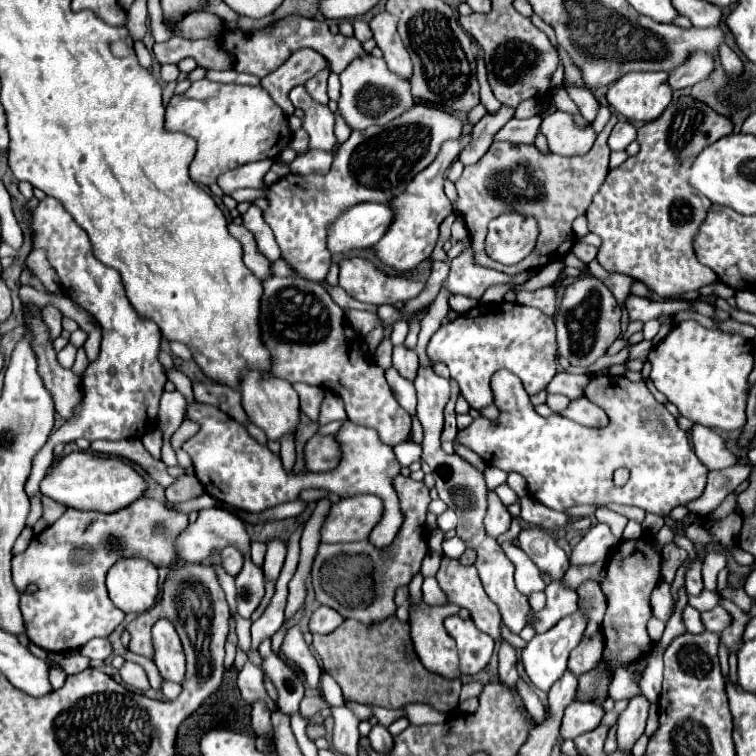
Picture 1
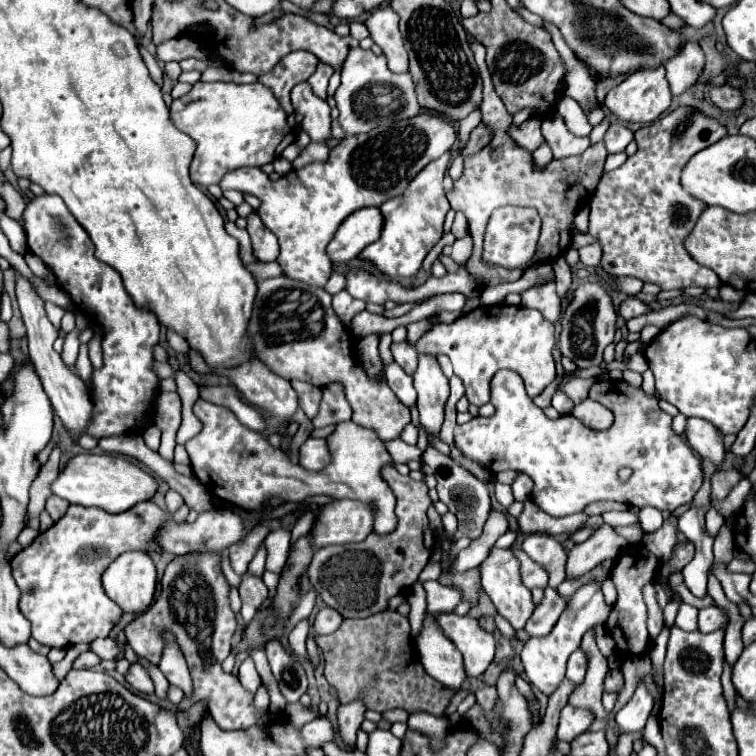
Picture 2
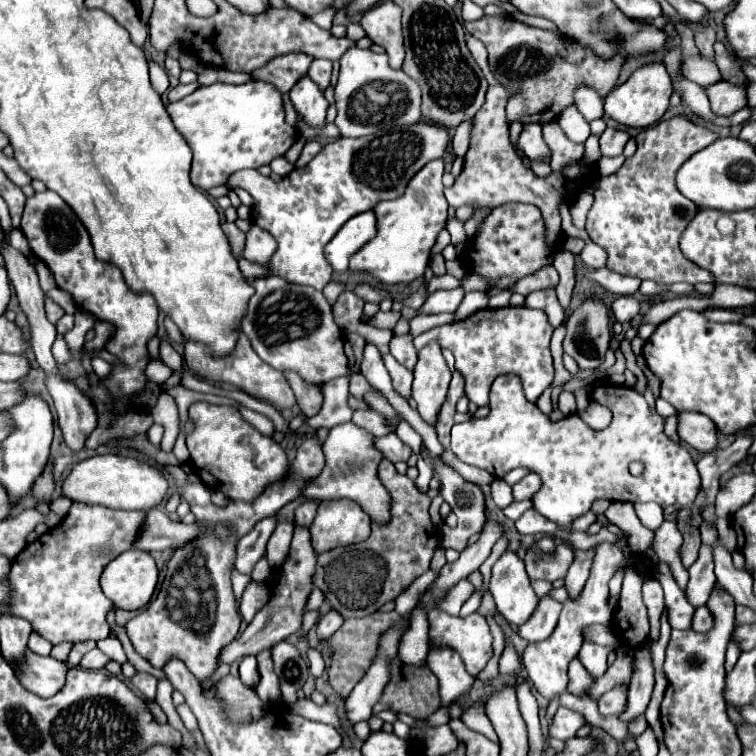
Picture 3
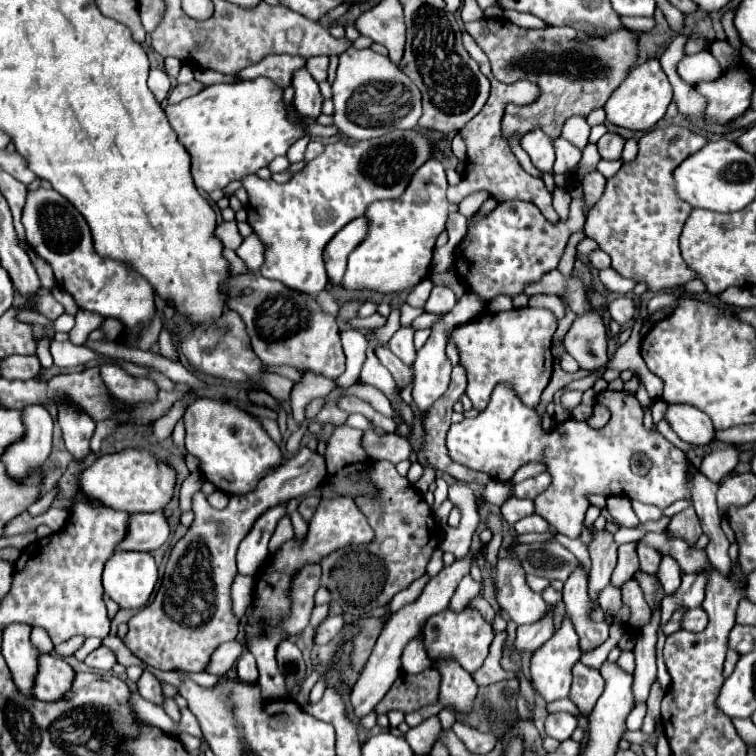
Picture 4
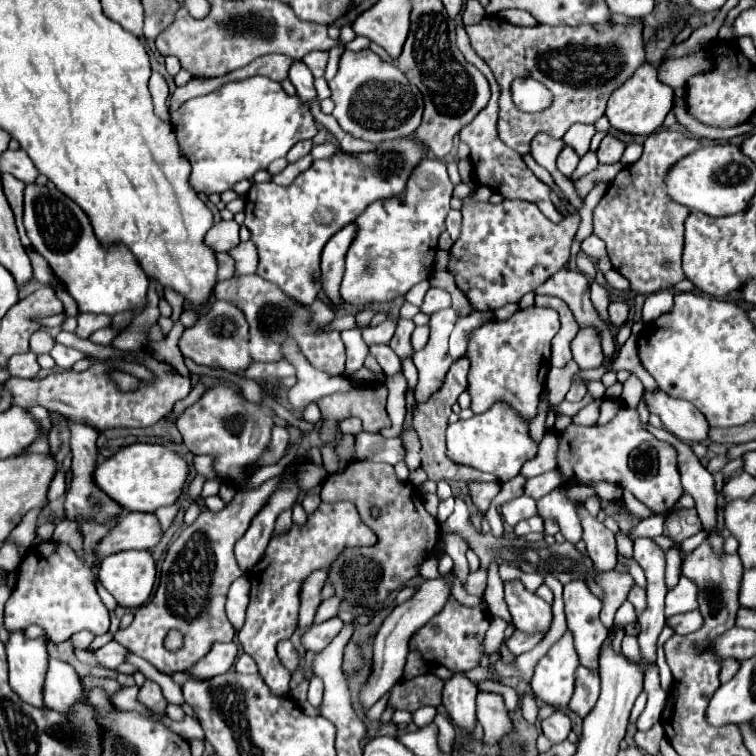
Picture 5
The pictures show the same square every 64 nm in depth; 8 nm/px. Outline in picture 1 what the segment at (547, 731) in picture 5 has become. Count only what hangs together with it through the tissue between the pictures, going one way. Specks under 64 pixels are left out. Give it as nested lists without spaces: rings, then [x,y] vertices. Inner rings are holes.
[[[572,702],[564,710],[562,726],[560,726],[560,738],[562,740],[574,740],[576,736],[594,730],[604,716],[602,706],[596,706],[594,702]]]

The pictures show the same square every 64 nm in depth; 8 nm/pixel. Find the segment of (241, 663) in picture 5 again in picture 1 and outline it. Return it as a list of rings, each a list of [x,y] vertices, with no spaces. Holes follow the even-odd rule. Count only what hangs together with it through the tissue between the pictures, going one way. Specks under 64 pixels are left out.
[[[246,662],[244,668],[238,674],[238,688],[242,692],[242,698],[252,704],[254,700],[264,700],[270,710],[276,710],[274,702],[268,698],[264,690],[264,680],[262,680],[262,670],[256,668],[252,662]]]

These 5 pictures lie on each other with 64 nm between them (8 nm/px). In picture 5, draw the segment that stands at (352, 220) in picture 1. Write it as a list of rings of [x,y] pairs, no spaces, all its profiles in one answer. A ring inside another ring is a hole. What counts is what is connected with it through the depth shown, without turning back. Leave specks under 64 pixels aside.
[[[348,224],[342,230],[338,230],[326,242],[326,246],[322,250],[320,276],[316,278],[316,282],[322,286],[322,292],[328,296],[330,304],[336,310],[344,304],[344,300],[338,294],[338,288],[342,282],[342,272],[344,272],[344,254],[346,254],[354,236],[356,236],[356,228],[354,228],[354,224]]]

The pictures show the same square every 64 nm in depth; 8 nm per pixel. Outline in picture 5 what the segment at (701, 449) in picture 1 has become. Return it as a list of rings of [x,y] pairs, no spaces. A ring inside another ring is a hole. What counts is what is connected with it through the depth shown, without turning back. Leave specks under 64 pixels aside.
[[[644,390],[642,394],[648,412],[656,414],[666,430],[670,430],[682,442],[702,442],[708,434],[706,416],[696,410],[696,406],[688,404],[686,400],[668,396],[666,392],[658,390]]]

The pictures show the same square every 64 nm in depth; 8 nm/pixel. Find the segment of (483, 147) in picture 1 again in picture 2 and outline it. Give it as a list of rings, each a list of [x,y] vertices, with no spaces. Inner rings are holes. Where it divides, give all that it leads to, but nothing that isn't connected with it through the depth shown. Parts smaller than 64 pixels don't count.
[[[478,126],[474,132],[472,132],[472,138],[468,140],[468,146],[466,146],[466,150],[462,152],[462,156],[466,158],[466,156],[472,156],[472,154],[476,154],[480,148],[484,148],[484,144],[490,140],[490,132],[486,130],[486,126]]]

